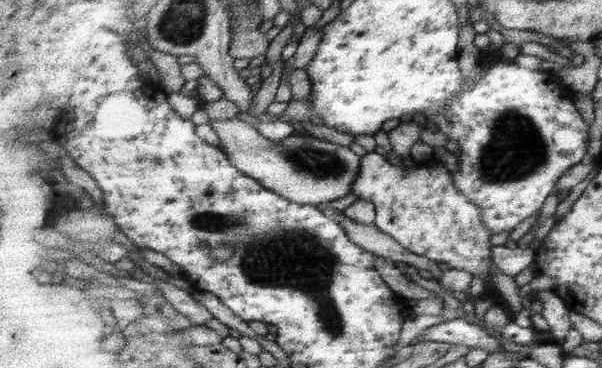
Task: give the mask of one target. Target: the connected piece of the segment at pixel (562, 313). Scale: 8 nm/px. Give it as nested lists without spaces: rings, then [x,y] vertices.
[[[553,289],[535,292],[532,300],[540,300],[543,305],[542,317],[548,322],[550,332],[554,336],[556,344],[565,343],[565,337],[571,333],[572,324],[568,306],[556,295]]]

